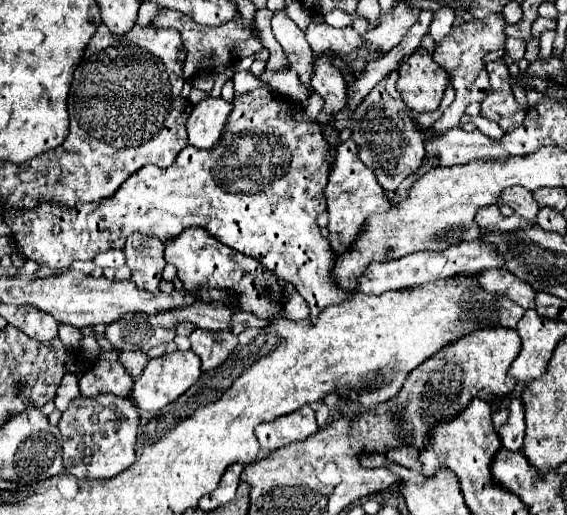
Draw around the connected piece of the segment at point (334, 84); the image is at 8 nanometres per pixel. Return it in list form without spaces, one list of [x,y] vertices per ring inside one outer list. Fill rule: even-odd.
[[[319,56],[315,62],[315,76],[313,76],[313,90],[319,92],[325,100],[325,108],[319,116],[319,124],[329,122],[329,118],[341,110],[345,106],[347,94],[345,94],[345,78],[341,74],[341,70],[337,70],[337,66],[333,64],[333,60],[329,56]]]

